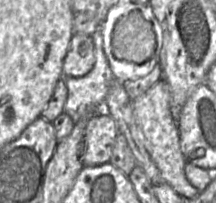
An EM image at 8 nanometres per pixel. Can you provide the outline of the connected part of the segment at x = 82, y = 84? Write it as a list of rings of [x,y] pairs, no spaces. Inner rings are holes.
[[[98,28],[92,34],[92,39],[94,42],[95,55],[95,64],[92,70],[82,77],[64,77],[64,82],[66,83],[68,89],[67,100],[64,105],[64,112],[72,118],[74,124],[85,115],[96,115],[100,111],[104,110],[106,95],[112,80],[115,79],[109,68],[108,60],[104,53],[103,39],[100,28]]]

